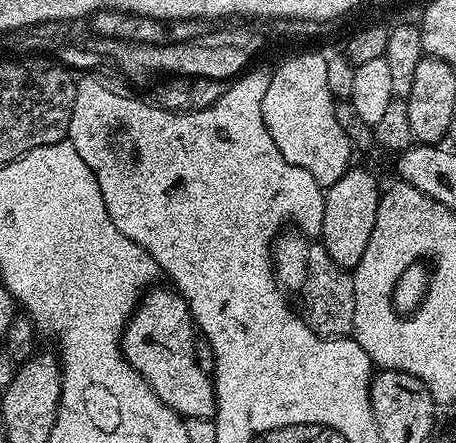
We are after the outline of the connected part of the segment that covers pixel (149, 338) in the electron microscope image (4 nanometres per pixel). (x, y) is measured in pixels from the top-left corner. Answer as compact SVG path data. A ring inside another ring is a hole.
M150 289L141 296L136 311L129 316L129 322L125 324L121 337L121 350L131 366L148 381L149 388L178 415L185 419L195 417L213 419L217 413L217 395L213 391L210 372L204 371L197 363L195 324L193 314L189 311L189 303L176 290L157 290Z

